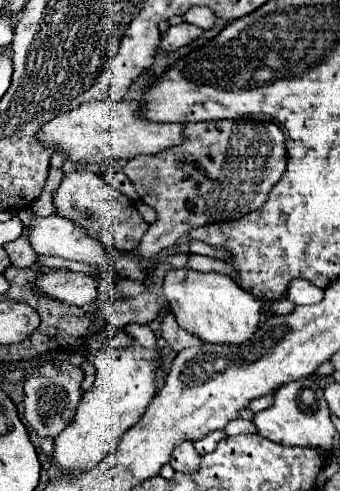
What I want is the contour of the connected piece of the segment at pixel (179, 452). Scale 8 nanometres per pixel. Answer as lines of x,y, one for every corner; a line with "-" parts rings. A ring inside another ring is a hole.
184,441
174,449
170,465
172,465
174,471
194,473
200,467
200,455
196,453
196,449
194,449
194,445
190,441

